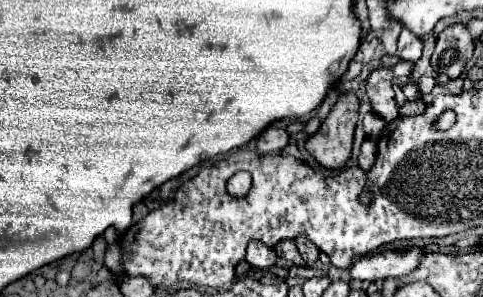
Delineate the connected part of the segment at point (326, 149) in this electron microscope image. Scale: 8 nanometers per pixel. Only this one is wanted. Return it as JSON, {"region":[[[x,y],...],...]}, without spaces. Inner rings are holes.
{"region":[[[343,94],[337,104],[333,106],[333,110],[329,112],[329,116],[323,120],[321,128],[317,134],[313,134],[307,142],[305,148],[307,152],[323,166],[323,168],[343,168],[347,164],[347,160],[351,158],[351,144],[353,144],[353,130],[355,130],[355,122],[359,116],[359,100],[355,98],[355,94]]]}

